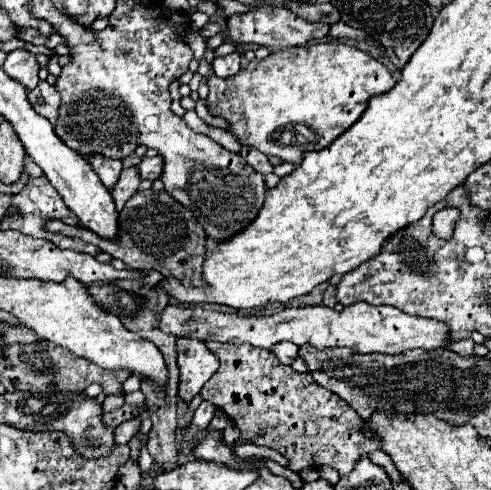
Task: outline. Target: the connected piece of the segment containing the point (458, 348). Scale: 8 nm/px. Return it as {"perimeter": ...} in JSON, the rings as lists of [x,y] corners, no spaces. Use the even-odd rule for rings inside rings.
{"perimeter":[[[468,338],[468,340],[462,340],[462,342],[446,342],[444,344],[444,348],[448,348],[448,350],[454,350],[454,352],[458,352],[458,354],[474,354],[472,352],[472,348],[474,348],[474,342]]]}

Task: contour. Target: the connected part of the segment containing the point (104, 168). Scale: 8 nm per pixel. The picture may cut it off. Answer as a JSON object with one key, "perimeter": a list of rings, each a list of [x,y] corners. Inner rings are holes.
{"perimeter":[[[92,154],[92,156],[88,156],[88,162],[106,188],[112,188],[112,184],[116,184],[120,170],[122,170],[122,160],[106,158],[102,154]]]}

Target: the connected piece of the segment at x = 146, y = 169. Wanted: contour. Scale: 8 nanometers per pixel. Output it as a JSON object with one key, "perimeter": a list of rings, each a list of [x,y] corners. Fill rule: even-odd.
{"perimeter":[[[160,156],[142,158],[142,162],[140,162],[136,168],[138,168],[138,172],[140,172],[142,178],[156,180],[156,178],[160,178],[160,174],[162,174],[162,160],[160,160]]]}

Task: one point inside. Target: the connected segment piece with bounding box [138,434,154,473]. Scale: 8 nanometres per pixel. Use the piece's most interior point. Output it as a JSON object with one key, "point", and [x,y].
{"point":[145,462]}

